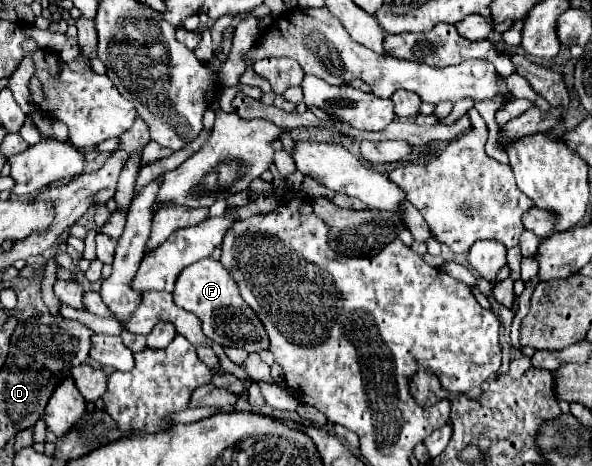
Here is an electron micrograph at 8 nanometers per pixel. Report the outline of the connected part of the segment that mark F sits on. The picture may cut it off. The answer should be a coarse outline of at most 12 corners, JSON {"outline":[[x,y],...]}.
{"outline":[[203,258],[177,278],[175,304],[219,346],[269,348],[227,268]]}

